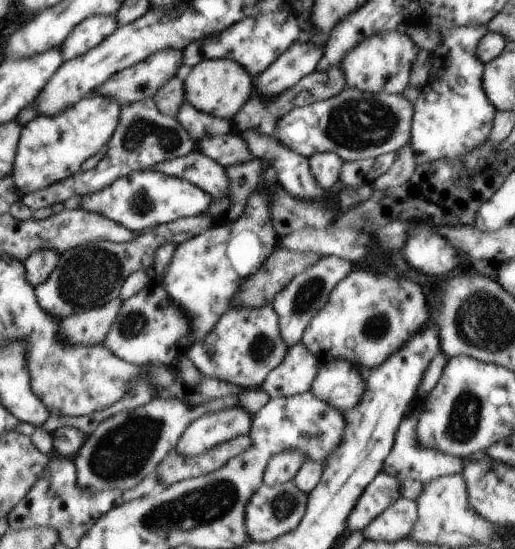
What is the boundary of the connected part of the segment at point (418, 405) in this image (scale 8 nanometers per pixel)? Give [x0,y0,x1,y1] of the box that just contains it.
[382,398,463,484]

